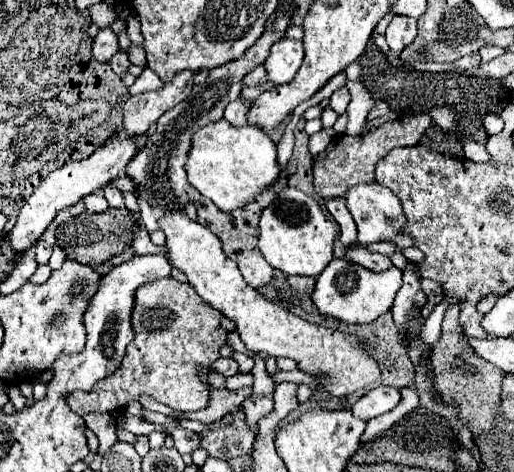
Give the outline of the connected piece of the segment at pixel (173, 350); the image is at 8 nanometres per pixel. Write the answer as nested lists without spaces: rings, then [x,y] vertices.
[[[163,277],[159,281],[139,287],[135,293],[135,311],[133,327],[135,339],[127,347],[127,355],[115,375],[101,379],[91,391],[73,391],[67,397],[67,405],[77,415],[87,413],[121,413],[127,409],[129,401],[137,401],[141,395],[151,395],[155,401],[165,403],[177,411],[201,411],[209,405],[209,385],[203,383],[199,371],[211,371],[211,365],[221,357],[219,349],[227,343],[227,329],[221,327],[223,313],[199,299],[195,289],[189,283],[181,283],[173,277]]]

